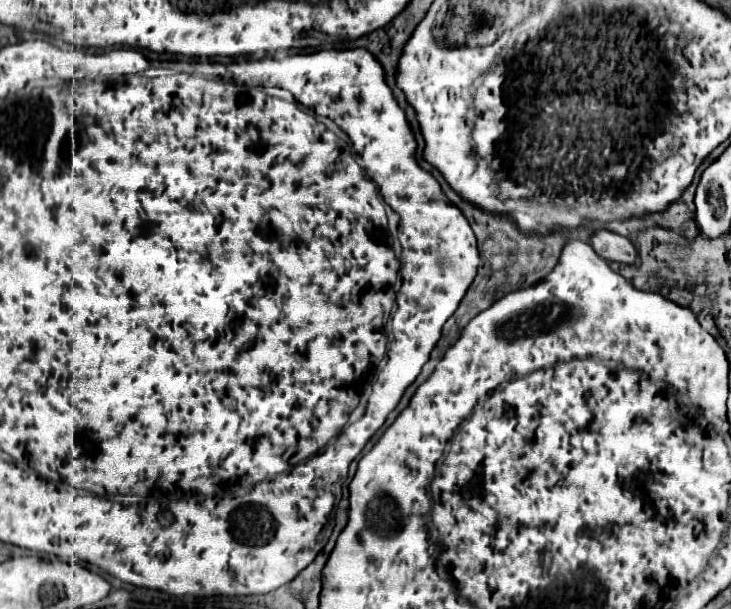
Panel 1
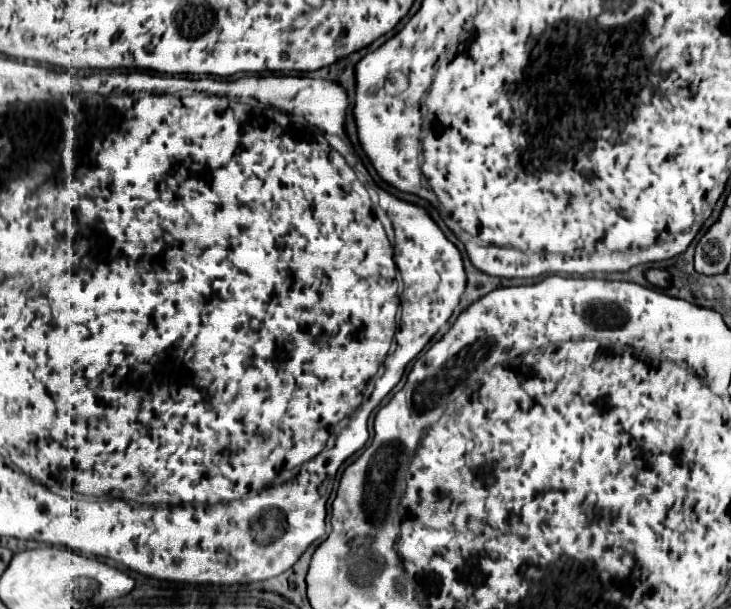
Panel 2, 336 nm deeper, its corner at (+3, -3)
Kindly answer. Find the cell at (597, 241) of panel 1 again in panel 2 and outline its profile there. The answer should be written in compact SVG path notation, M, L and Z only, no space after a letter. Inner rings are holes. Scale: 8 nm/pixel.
M648 269L646 279L656 287L668 287L670 285L670 273L666 269Z

